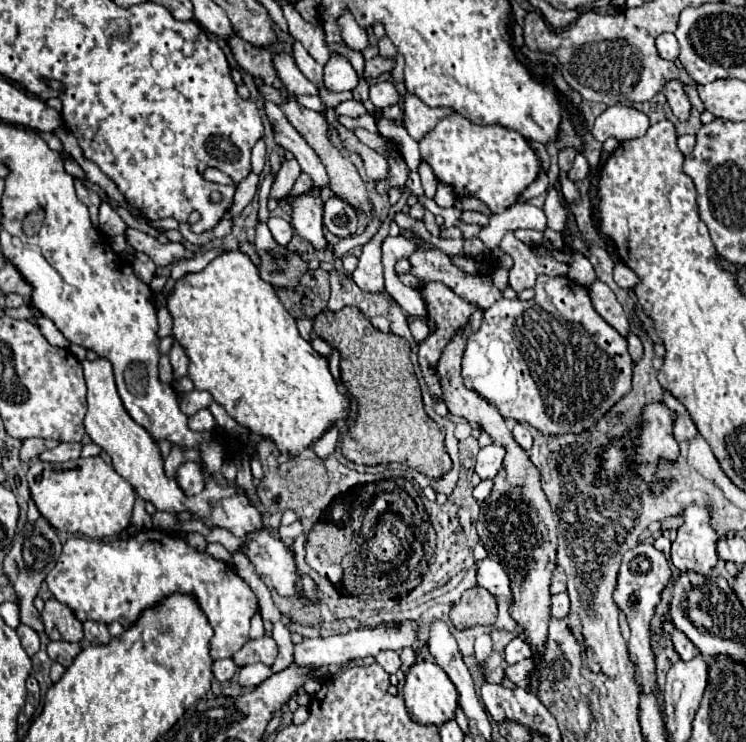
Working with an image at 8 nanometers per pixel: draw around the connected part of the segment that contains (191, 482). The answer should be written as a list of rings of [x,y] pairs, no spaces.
[[[185,461],[179,465],[175,479],[187,497],[193,497],[205,487],[205,471],[201,461]]]

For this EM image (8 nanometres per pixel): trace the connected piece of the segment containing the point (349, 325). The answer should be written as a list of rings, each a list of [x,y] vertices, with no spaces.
[[[355,307],[323,311],[313,319],[313,331],[341,355],[341,381],[357,403],[357,417],[341,439],[341,453],[361,465],[405,463],[429,479],[451,469],[445,451],[445,431],[425,413],[421,389],[409,361],[409,345],[403,337],[381,333]]]

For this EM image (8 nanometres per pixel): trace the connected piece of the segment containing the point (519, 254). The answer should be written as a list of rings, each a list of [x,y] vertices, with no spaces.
[[[509,231],[503,241],[499,243],[499,249],[507,255],[513,257],[513,267],[509,271],[509,285],[521,293],[527,287],[535,285],[537,275],[545,273],[551,277],[557,275],[567,275],[567,263],[559,263],[555,261],[551,255],[541,255],[537,257],[535,253],[531,253],[531,247],[525,245],[523,241],[515,239],[515,235]]]

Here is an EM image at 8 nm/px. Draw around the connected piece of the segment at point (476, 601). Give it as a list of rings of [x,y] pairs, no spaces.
[[[469,589],[463,593],[459,605],[451,609],[455,629],[469,629],[475,625],[493,625],[497,617],[497,601],[487,589]]]

